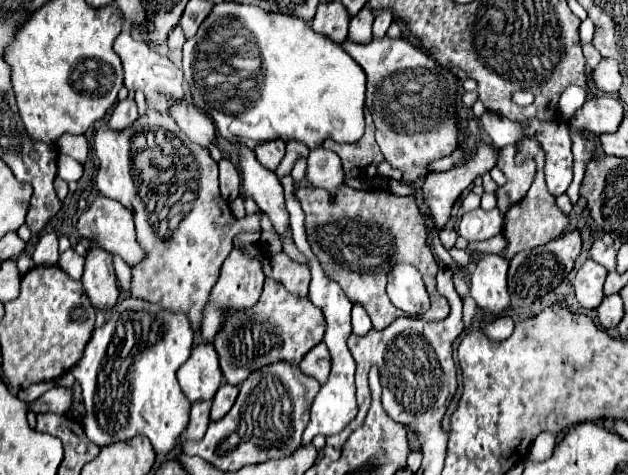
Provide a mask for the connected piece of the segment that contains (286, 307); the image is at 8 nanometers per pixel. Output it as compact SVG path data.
M272 278L266 280L264 292L256 306L240 312L228 314L222 332L214 340L214 348L220 356L220 368L228 384L240 384L250 372L278 362L300 362L304 354L314 348L324 338L324 316L320 308L312 304L308 298L294 296L284 290L280 282Z

